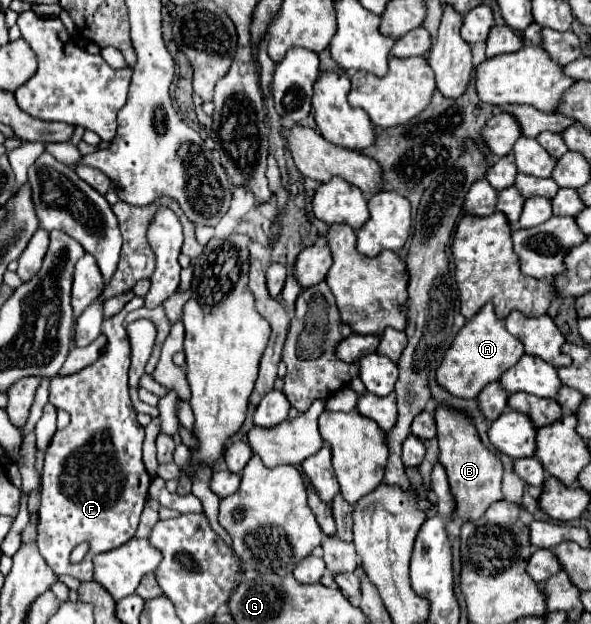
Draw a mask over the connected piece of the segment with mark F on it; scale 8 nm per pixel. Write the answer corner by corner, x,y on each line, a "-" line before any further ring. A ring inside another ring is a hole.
111,316
111,318
105,318
103,326
101,326
101,334
107,338
107,344
105,344
105,352
93,362
89,364
87,368
83,368
81,372
77,374
71,374
71,376
55,376
51,380
51,396
49,396
49,402
55,406
55,408
61,408
65,412
69,412
71,416
71,422
67,428
63,430
57,430
49,448
47,448
47,454
45,454
45,464
43,464
43,476
41,476
41,508
39,508
39,524
37,524
37,546
39,546
39,552
41,556
45,558
45,562
53,568
55,574
69,574
81,582
89,582
93,580
93,556
99,554
99,552
107,552
107,550
113,550
113,548
119,548
121,544
129,542
137,530
137,524
139,524
139,516
143,512
143,506
147,502
147,490
149,490
149,484
151,484
151,478
145,470
145,464
143,464
143,458
141,458
141,444
139,448
135,446
135,442
143,440
143,428
139,426
137,422
137,412
129,400
129,384
128,384
128,371
129,371
129,358
131,358
131,348
129,348
129,338
125,328
123,328
123,318
117,318
117,316
-
71,434
77,434
77,440
73,440
73,446
69,442
69,436
-
79,438
85,438
85,446
79,446
75,448
75,442
79,442
-
81,542
89,542
91,548
89,548
89,562
79,562
79,564
71,564
69,562
69,554
71,550
81,544

